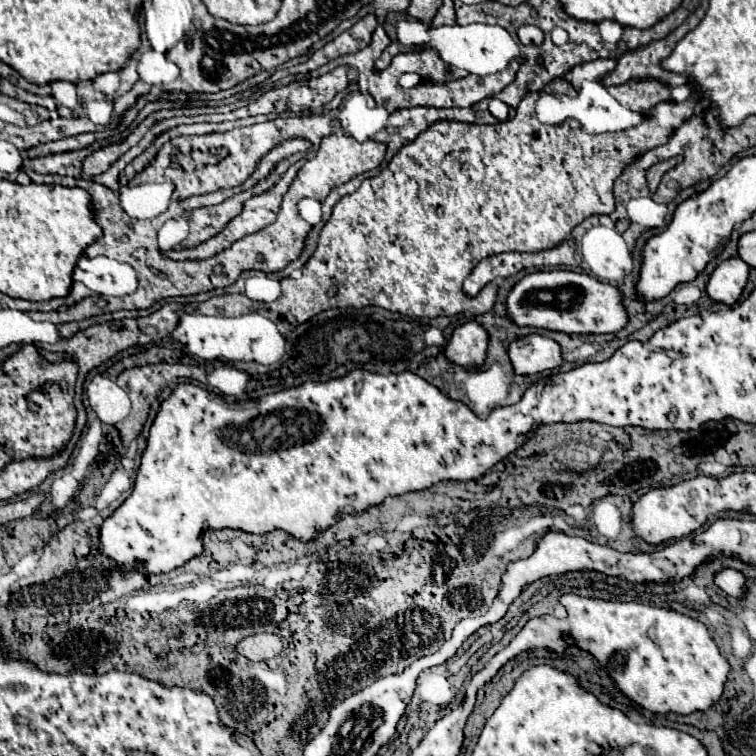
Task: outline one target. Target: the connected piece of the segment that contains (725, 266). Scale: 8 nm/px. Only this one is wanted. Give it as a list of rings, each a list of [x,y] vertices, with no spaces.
[[[738,256],[720,262],[706,284],[706,294],[710,296],[710,300],[720,304],[736,304],[744,284],[748,282],[748,272],[750,266],[742,262]]]

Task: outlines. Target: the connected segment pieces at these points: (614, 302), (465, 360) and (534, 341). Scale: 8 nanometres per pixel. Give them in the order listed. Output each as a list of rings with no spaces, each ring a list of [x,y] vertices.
[[[538,270],[526,274],[506,296],[506,314],[516,326],[572,334],[606,334],[626,326],[622,294],[608,282],[572,270]]]
[[[474,320],[454,328],[448,344],[444,346],[444,356],[448,362],[454,362],[464,368],[478,368],[486,358],[486,330]]]
[[[530,334],[514,340],[508,346],[508,356],[518,376],[552,370],[562,364],[560,346],[548,336],[540,336],[540,334]]]

